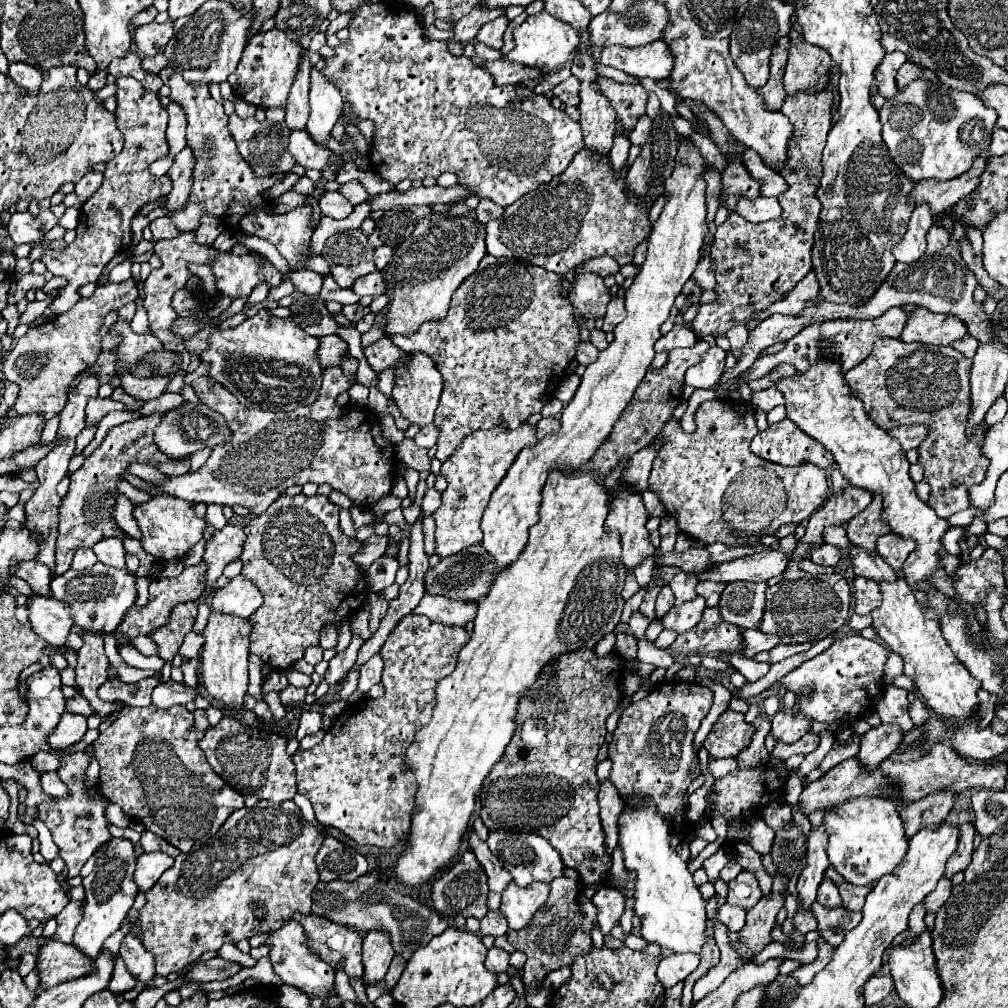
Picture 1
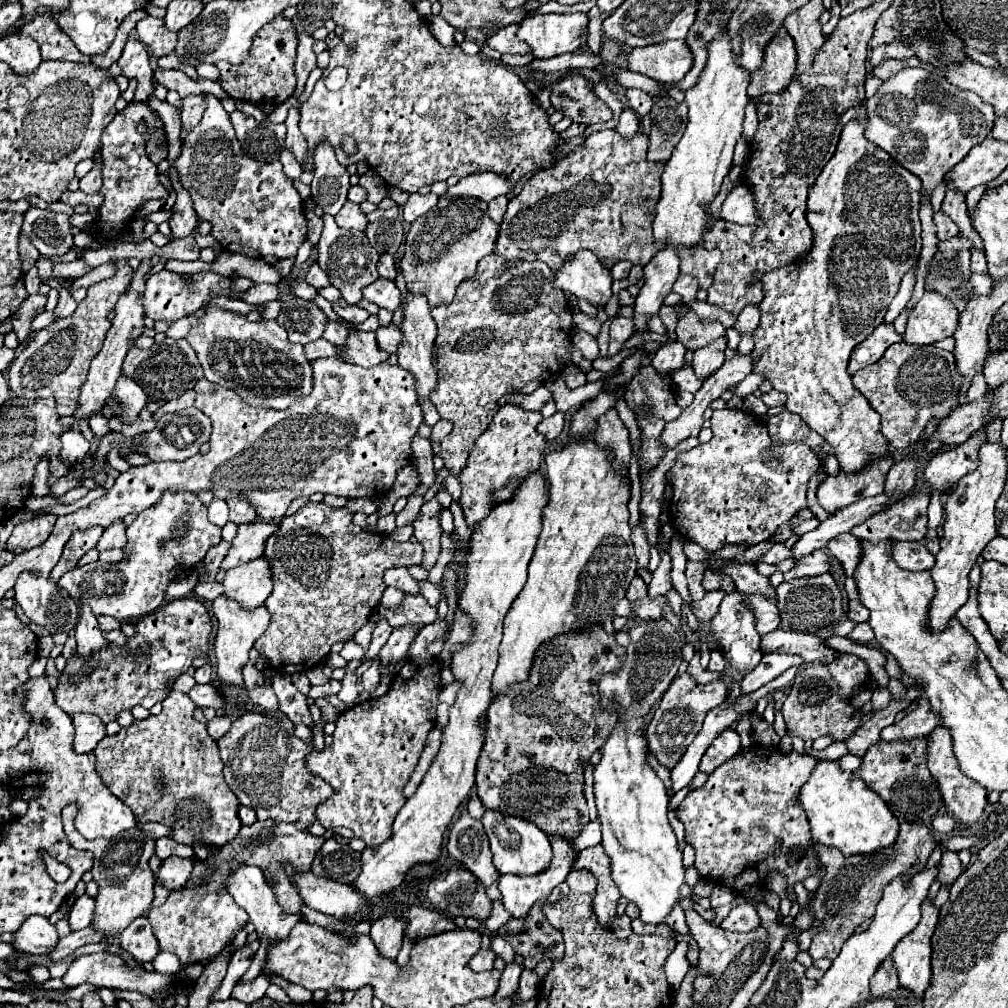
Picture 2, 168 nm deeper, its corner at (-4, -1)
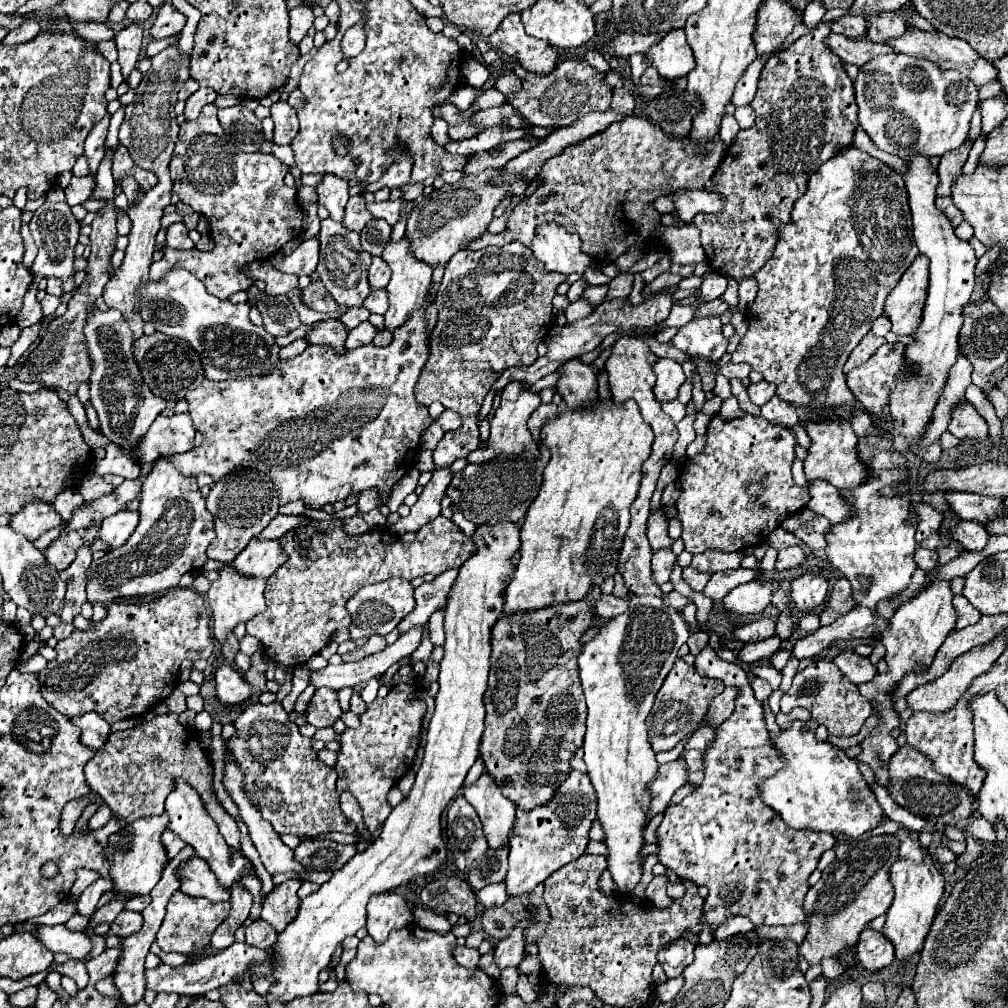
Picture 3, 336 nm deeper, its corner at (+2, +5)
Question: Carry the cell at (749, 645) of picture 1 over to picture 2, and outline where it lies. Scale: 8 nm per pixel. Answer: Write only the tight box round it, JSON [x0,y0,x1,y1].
[761,631,837,663]

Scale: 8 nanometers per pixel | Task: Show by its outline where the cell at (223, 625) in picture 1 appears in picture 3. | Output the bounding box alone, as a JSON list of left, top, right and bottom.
[207,563,265,643]

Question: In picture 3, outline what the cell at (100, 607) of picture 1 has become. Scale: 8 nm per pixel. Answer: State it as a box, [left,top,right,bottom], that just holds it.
[87,457,215,605]

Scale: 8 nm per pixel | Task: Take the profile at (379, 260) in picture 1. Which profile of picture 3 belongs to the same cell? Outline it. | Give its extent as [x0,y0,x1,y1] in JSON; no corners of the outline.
[369,255,389,289]

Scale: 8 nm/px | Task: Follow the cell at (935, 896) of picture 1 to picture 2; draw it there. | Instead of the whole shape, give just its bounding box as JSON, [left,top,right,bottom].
[939,847,963,885]

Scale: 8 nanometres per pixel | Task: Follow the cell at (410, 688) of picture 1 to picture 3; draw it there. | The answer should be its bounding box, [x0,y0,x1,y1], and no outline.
[335,683,427,833]

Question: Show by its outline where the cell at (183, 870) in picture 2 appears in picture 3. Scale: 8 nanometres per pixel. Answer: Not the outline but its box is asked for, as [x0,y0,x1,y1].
[181,857,231,903]

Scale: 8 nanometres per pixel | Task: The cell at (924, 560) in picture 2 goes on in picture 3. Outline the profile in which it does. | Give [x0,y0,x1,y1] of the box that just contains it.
[915,547,939,571]

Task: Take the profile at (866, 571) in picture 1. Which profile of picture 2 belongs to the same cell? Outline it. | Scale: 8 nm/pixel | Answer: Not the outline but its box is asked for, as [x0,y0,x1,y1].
[827,533,863,577]

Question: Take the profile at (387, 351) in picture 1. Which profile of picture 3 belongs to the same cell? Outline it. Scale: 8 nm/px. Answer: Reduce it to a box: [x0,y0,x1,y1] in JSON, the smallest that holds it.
[305,319,347,353]

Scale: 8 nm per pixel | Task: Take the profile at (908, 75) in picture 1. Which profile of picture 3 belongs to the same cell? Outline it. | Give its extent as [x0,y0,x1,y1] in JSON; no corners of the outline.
[825,33,893,65]

